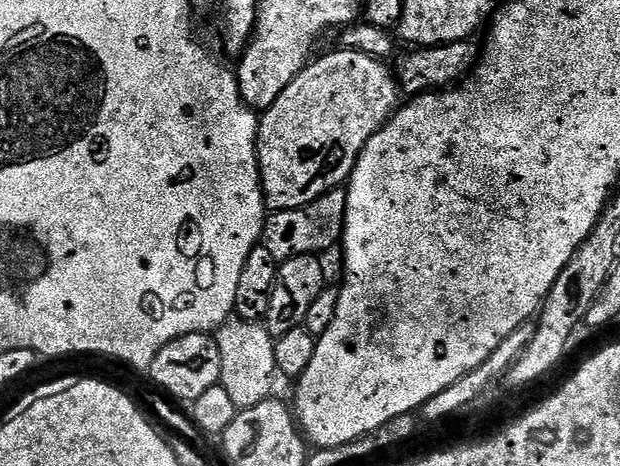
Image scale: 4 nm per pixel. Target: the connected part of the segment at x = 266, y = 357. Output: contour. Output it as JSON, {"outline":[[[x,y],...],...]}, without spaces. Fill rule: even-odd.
{"outline":[[[229,318],[215,329],[214,339],[220,355],[219,387],[234,398],[237,409],[254,407],[273,395],[272,379],[278,376],[274,358],[276,341],[263,323]]]}

